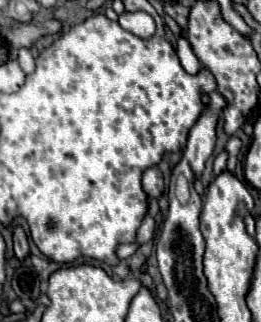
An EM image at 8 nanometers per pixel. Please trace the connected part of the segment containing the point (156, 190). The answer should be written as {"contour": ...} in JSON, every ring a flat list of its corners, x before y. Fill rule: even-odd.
{"contour":[[149,168,143,174,143,190,151,198,159,198,163,194,163,176,161,176,159,168]]}

